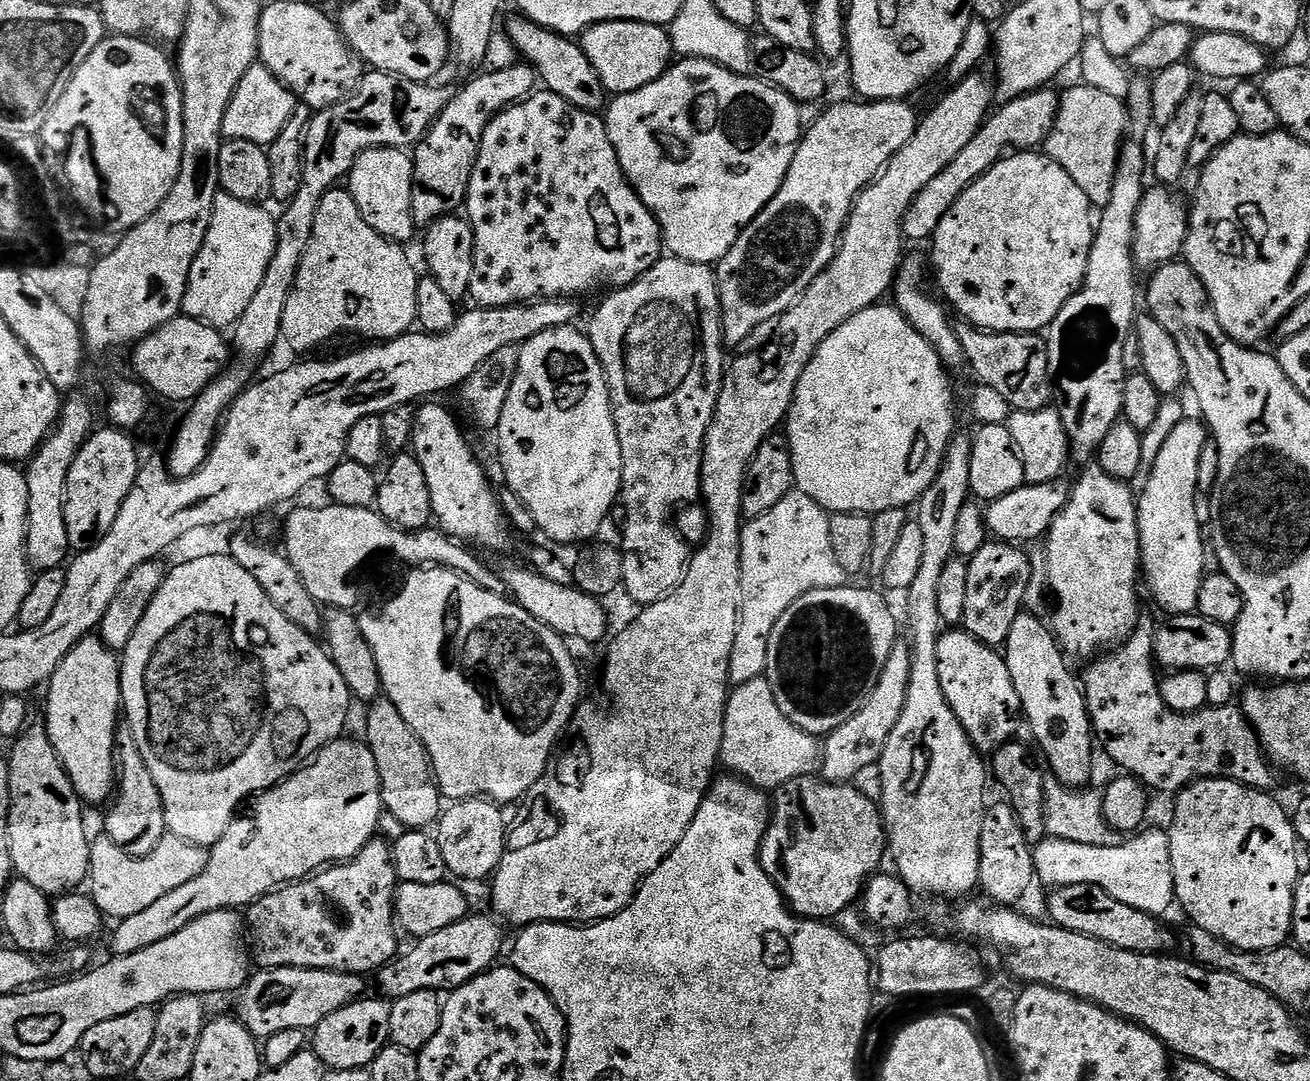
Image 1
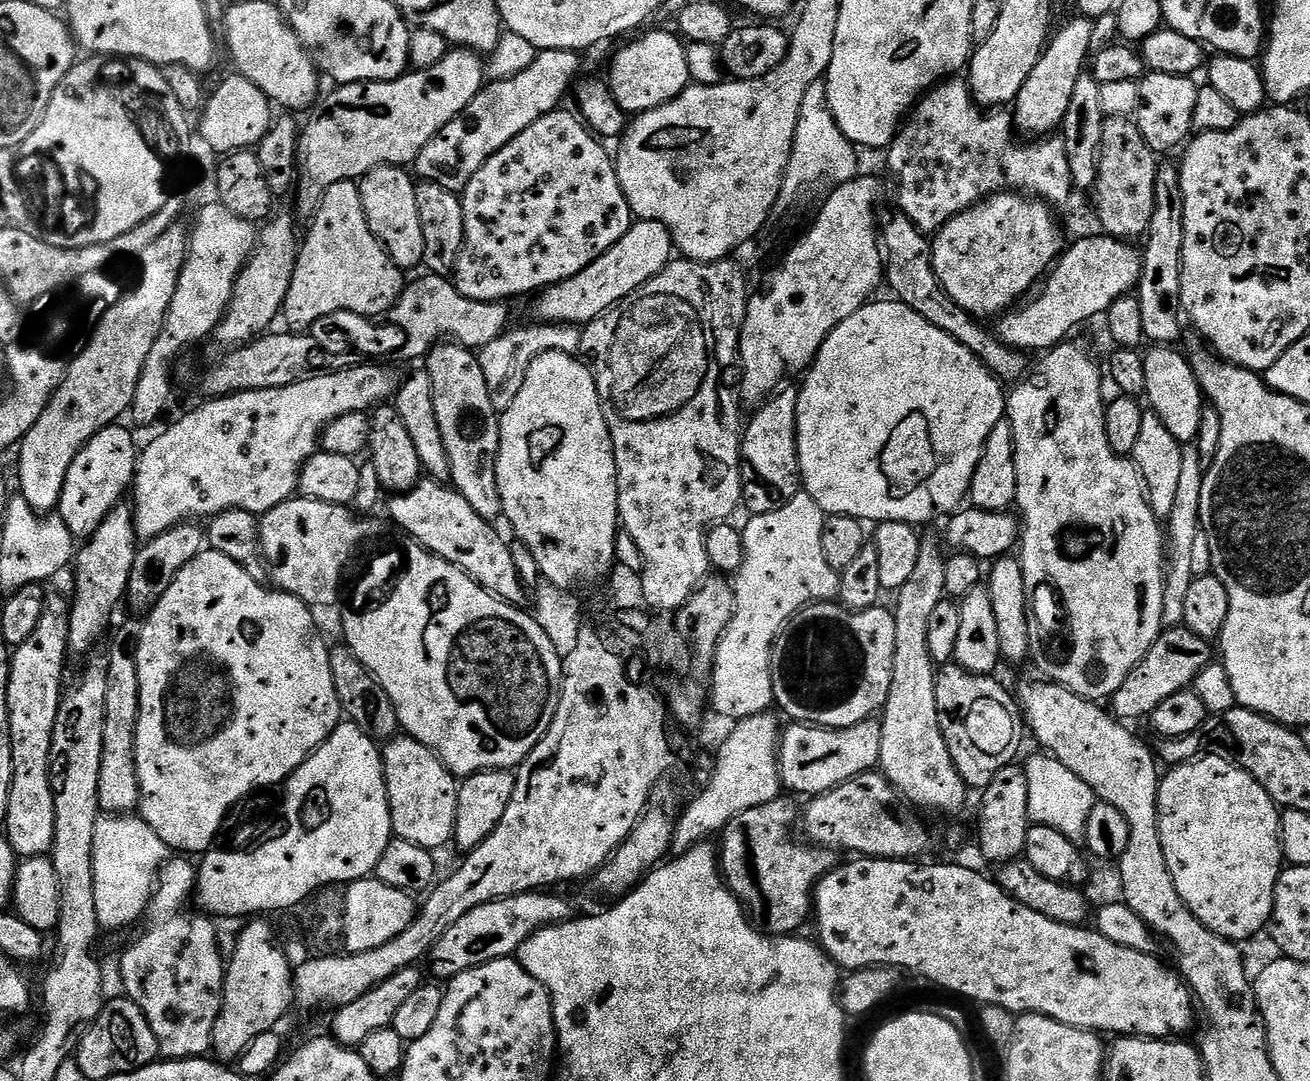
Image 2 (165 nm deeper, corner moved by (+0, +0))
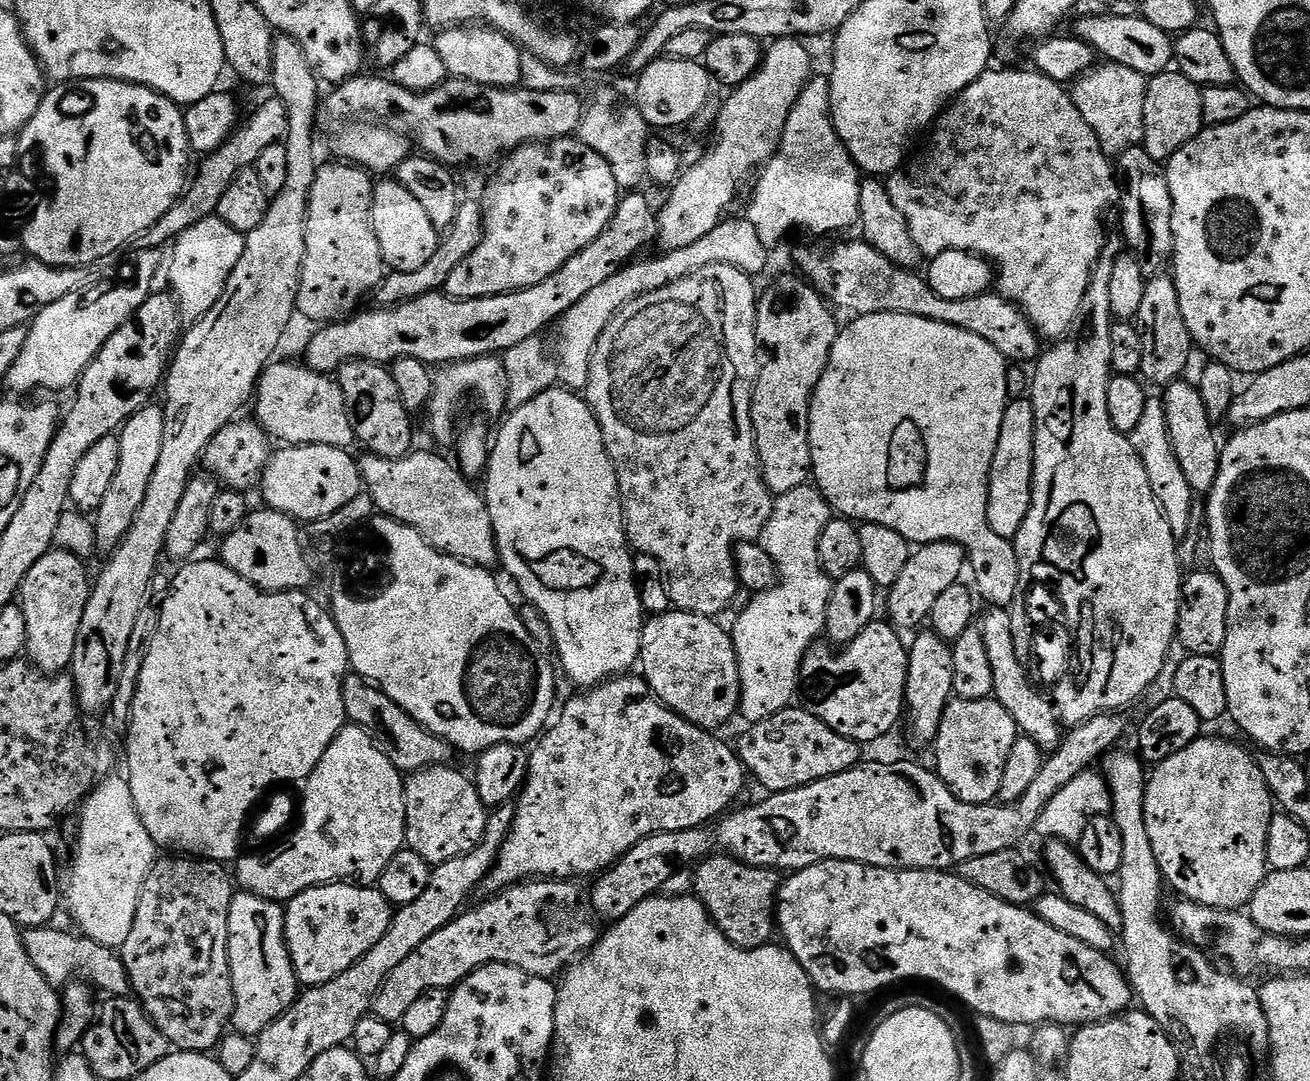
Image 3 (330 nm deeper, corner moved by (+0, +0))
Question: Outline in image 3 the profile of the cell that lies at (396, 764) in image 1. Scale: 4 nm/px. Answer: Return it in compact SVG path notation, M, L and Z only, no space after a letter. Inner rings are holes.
M436 764L411 773L404 782L406 802L407 847L414 854L426 858L433 866L450 862L462 854L470 854L478 842L482 842L489 809L478 798L473 777L463 776L458 769L448 764Z

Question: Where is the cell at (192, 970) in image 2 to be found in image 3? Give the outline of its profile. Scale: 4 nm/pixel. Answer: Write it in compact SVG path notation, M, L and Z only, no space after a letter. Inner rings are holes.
M168 854L157 859L156 864L146 874L146 882L142 886L142 894L138 898L138 910L134 914L134 927L126 938L126 942L118 949L128 971L128 981L135 999L138 1001L144 1013L162 1030L162 1034L168 1039L173 1049L182 1052L211 1053L220 1043L220 1039L229 1031L232 1023L232 1011L234 1010L234 986L230 974L230 962L228 961L228 919L230 918L230 906L234 895L234 880L223 863L219 860L202 860L183 854Z

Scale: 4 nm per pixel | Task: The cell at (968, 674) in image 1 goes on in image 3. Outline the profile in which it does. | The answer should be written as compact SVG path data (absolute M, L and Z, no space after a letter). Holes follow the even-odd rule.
M994 698L986 700L948 701L944 716L940 719L934 741L936 764L934 771L944 784L962 802L967 804L991 804L999 797L1002 786L1002 770L1006 758L1010 758L1010 746L1014 746L1018 729L1014 718Z

